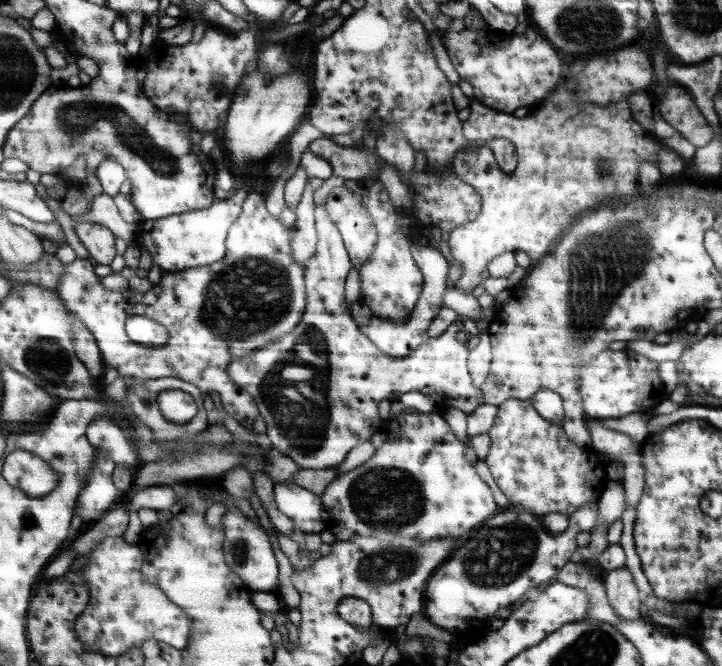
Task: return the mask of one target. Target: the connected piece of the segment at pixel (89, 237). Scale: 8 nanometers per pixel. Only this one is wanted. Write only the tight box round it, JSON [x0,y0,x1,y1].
[73,221,118,267]

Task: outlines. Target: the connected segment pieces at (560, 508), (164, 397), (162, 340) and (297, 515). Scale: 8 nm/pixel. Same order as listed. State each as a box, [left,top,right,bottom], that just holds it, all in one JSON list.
[[485,399,609,516],[159,389,197,424],[125,316,170,347],[273,484,323,532]]

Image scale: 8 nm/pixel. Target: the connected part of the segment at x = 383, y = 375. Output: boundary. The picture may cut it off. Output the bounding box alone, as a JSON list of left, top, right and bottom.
[227,205,483,469]

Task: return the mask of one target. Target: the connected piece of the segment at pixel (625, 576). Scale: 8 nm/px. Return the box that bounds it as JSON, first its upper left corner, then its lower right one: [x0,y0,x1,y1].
[602,566,644,620]

